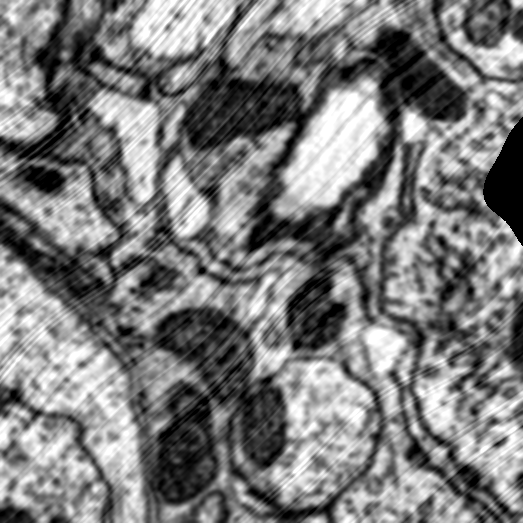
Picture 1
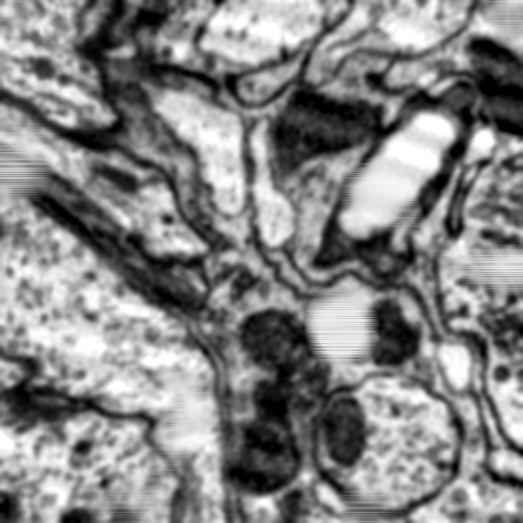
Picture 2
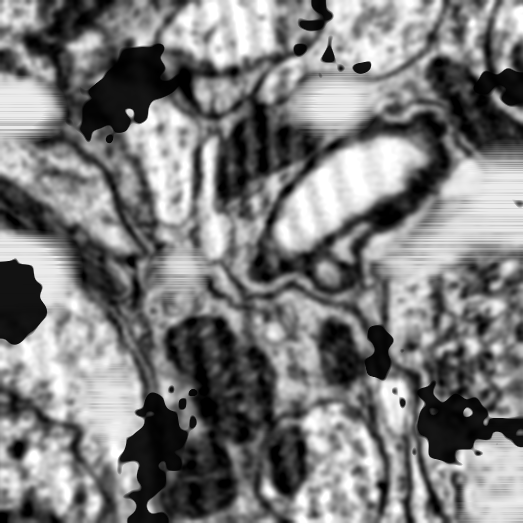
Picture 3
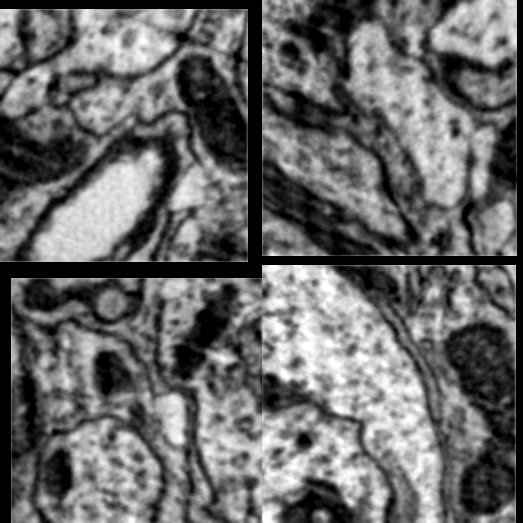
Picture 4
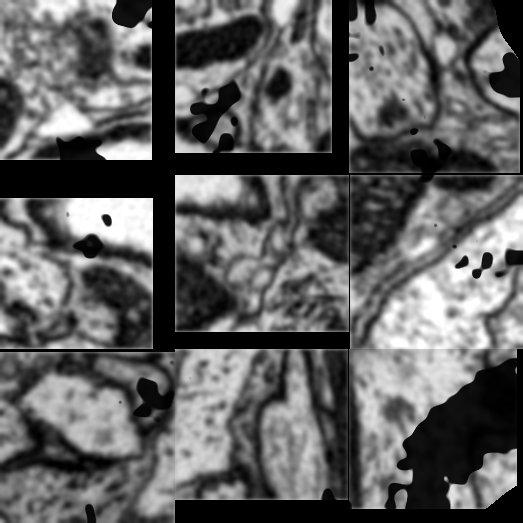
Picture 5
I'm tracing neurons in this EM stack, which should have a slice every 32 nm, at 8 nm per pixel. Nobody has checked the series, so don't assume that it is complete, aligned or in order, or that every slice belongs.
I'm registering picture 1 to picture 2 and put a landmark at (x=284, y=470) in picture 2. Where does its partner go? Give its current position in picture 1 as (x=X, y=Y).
(x=202, y=476)

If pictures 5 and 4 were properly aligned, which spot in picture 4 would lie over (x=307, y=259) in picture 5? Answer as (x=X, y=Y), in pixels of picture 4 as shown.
(x=465, y=309)

